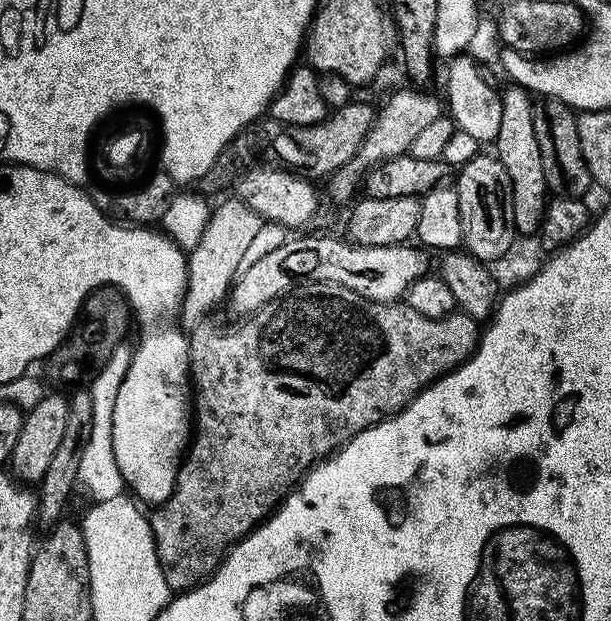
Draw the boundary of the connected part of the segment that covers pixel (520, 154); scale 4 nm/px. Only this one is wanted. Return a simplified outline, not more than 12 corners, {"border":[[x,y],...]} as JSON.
{"border":[[525,88],[500,91],[494,154],[510,177],[512,224],[535,236],[550,195]]}

